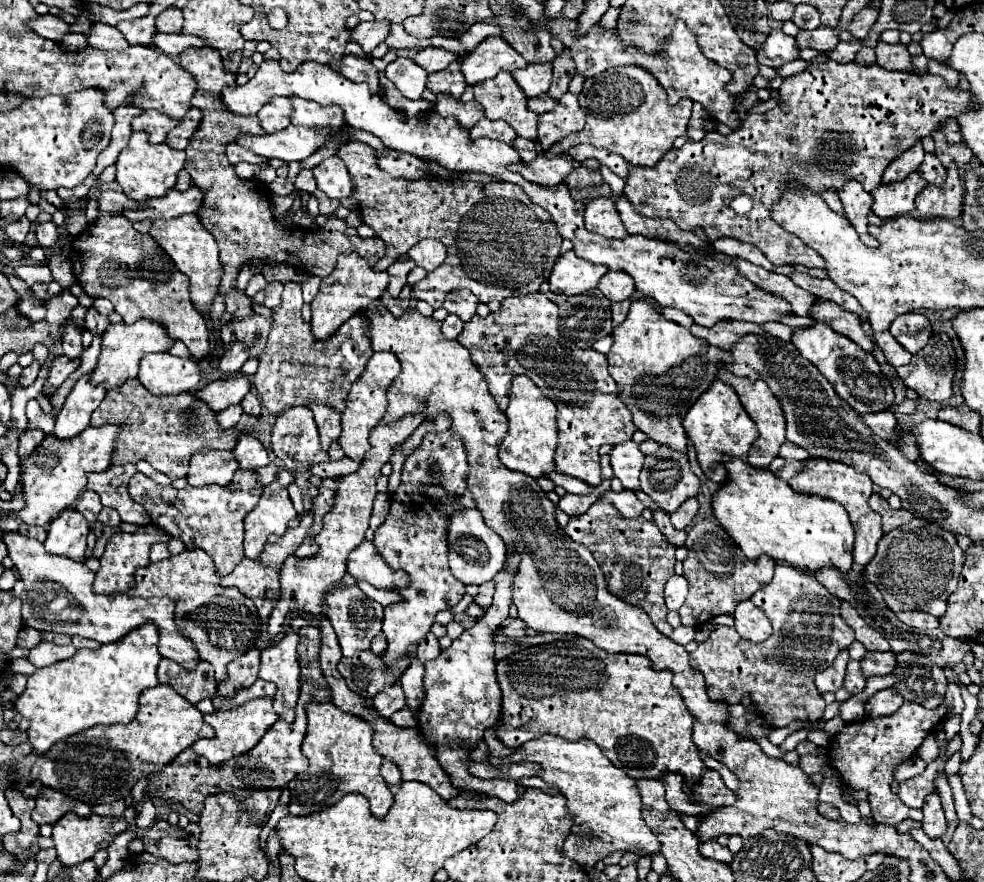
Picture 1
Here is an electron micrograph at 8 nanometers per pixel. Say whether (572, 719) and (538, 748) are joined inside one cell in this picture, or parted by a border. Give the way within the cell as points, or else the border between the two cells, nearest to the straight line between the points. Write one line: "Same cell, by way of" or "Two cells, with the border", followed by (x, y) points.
Two cells, with the border (513, 750), (547, 733), (560, 735), (570, 740), (587, 738), (601, 748), (603, 755), (608, 757), (611, 763), (620, 767), (629, 776)

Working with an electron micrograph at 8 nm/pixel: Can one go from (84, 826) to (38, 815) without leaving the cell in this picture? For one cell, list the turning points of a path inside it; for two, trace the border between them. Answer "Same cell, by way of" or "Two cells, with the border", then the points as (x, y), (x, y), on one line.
Two cells, with the border (53, 825), (59, 819), (61, 819), (63, 815), (66, 815), (70, 812), (85, 817), (88, 817), (92, 813)

